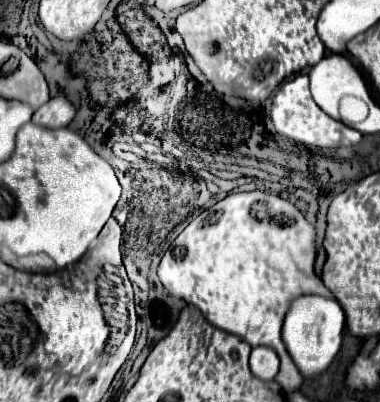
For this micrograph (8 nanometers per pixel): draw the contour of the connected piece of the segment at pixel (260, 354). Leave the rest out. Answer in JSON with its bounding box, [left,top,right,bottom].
[250,346,278,380]

